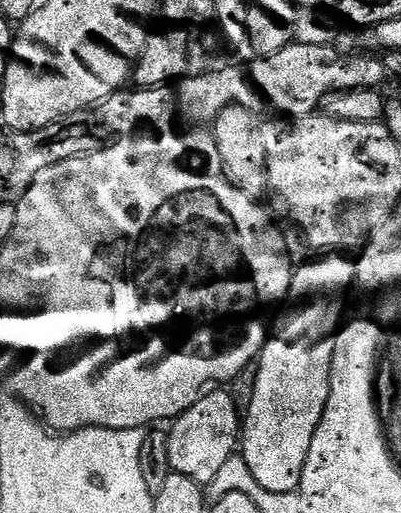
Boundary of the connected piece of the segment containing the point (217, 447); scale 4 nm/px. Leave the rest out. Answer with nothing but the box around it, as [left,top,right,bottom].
[167,389,243,485]

